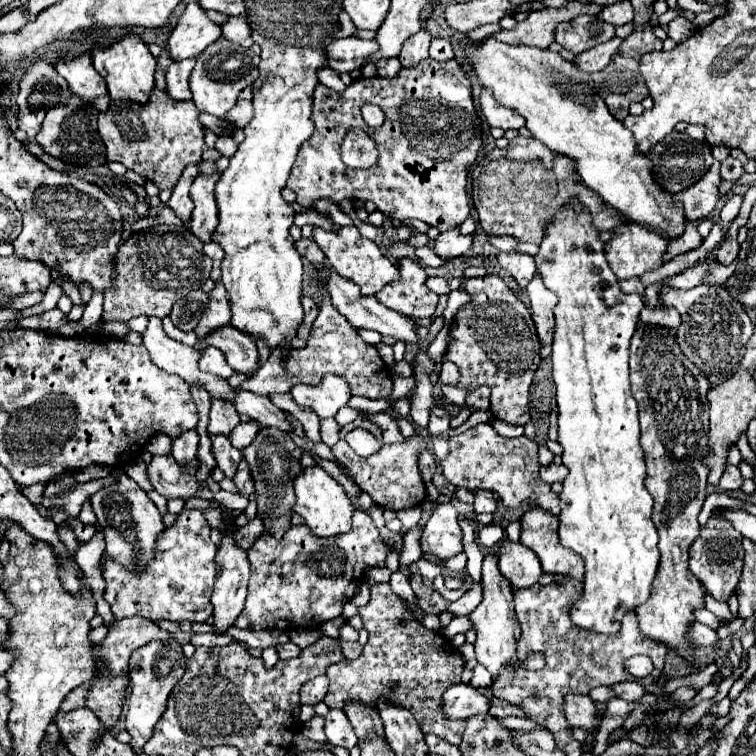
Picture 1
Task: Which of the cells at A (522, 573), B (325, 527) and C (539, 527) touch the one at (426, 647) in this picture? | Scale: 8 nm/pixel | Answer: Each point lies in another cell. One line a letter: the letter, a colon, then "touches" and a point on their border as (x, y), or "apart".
A: apart
B: apart
C: apart

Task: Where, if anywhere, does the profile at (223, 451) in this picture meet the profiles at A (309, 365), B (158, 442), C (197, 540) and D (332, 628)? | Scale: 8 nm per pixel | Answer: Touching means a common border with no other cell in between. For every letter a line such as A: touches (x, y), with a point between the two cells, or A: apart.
A: apart
B: apart
C: apart
D: apart

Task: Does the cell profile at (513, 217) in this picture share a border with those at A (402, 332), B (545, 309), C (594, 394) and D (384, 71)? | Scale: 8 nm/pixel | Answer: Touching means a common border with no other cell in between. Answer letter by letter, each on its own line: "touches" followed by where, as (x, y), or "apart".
A: apart
B: apart
C: touches (562, 209)
D: apart

